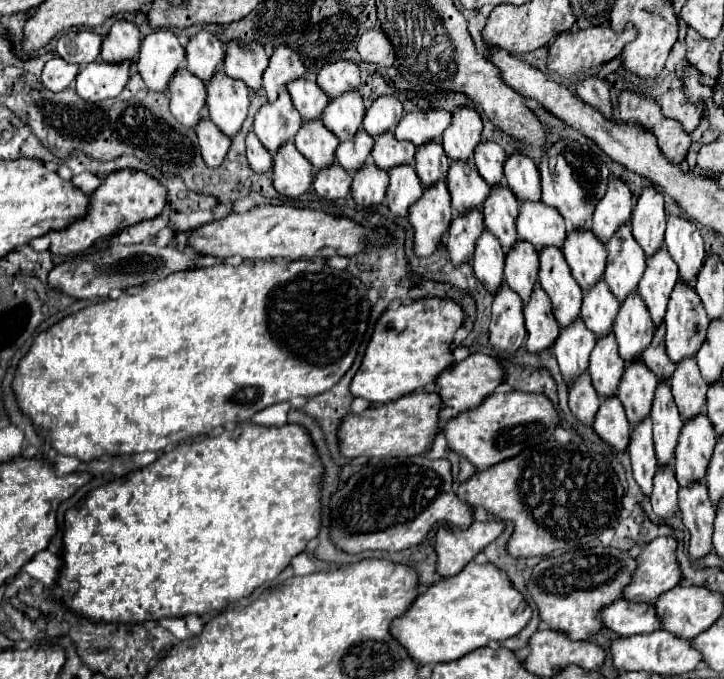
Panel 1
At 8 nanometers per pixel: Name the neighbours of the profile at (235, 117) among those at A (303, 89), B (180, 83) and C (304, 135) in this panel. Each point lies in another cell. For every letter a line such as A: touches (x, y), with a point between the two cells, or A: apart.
A: apart
B: touches (205, 97)
C: apart

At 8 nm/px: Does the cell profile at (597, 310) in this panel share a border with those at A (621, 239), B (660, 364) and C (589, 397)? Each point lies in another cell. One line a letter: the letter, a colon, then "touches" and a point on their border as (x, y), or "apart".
A: touches (610, 290)
B: apart
C: apart

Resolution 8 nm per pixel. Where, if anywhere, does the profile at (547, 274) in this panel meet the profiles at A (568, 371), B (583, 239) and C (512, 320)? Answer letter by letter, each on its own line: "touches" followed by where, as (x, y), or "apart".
A: touches (569, 323)
B: touches (571, 271)
C: apart

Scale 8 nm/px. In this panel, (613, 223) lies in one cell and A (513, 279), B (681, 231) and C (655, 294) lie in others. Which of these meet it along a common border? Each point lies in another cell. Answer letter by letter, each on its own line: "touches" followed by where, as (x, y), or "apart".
A: apart
B: apart
C: apart

